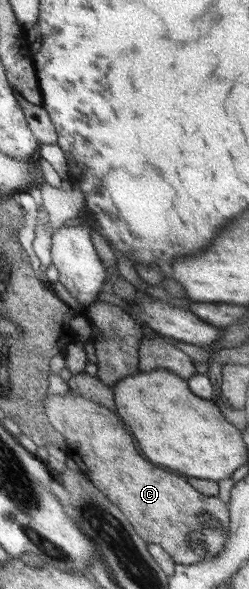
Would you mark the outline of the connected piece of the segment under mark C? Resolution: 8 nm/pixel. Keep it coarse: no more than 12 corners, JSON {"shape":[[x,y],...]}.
{"shape":[[116,410],[42,411],[79,470],[179,565],[218,557],[229,502],[149,464]]}

